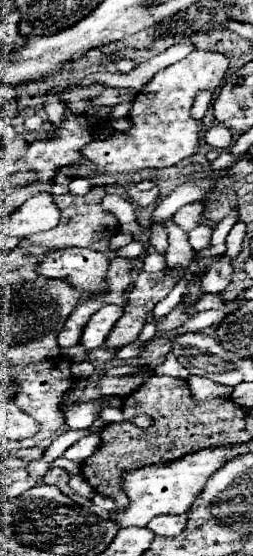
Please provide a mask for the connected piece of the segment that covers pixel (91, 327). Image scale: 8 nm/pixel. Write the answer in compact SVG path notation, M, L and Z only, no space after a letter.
M103 305L97 313L93 313L89 323L85 325L81 345L87 351L101 347L105 343L105 337L111 331L111 327L115 325L115 321L121 317L121 313L123 313L123 307L119 307L119 305Z

